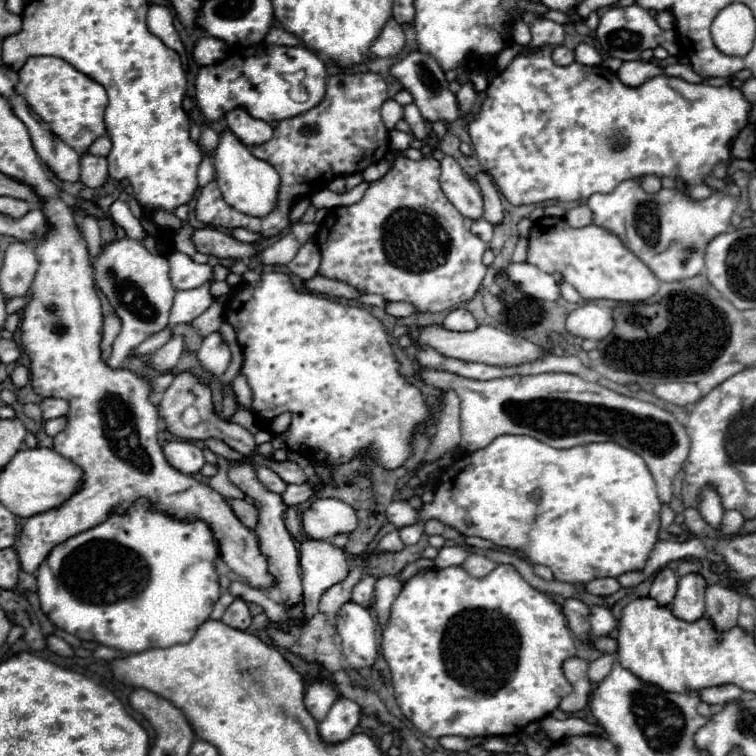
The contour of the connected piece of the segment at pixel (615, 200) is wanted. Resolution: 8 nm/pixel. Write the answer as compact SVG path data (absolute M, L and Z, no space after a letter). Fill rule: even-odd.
M633 180L621 182L611 194L593 194L587 200L587 206L593 212L593 224L617 234L663 282L677 282L703 272L705 248L715 236L729 230L731 214L737 204L739 188L733 180L729 180L723 190L713 190L713 194L703 200L693 200L677 188L661 188L655 194L647 194ZM621 216L625 220L625 236L621 230Z

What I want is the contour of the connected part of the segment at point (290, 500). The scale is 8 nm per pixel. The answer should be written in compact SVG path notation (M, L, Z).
M289 484L285 488L285 492L281 494L283 504L287 504L287 506L291 506L291 504L303 504L303 502L311 500L313 496L315 496L315 488L311 488L309 484L301 484L301 486Z

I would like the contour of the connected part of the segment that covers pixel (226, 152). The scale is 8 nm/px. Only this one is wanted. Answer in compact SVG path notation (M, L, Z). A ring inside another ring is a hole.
M225 132L219 140L219 146L213 154L215 160L215 172L217 172L217 184L219 190L223 194L223 198L227 200L229 206L233 206L235 210L249 214L249 216L267 216L275 206L277 206L277 194L279 194L279 174L277 170L267 164L265 160L259 160L251 154L251 150L235 140L235 136L231 132Z

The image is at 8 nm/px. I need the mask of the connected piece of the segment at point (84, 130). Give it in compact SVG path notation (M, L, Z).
M31 56L31 58L27 58L23 68L19 70L19 84L15 86L15 92L19 92L27 100L27 104L33 108L33 112L53 128L53 134L57 138L61 138L65 144L75 148L81 156L83 156L83 152L87 152L87 148L93 144L95 138L105 134L105 122L103 122L105 108L107 108L105 88L101 84L97 84L95 80L91 80L89 76L75 70L63 58L55 58L55 56Z

